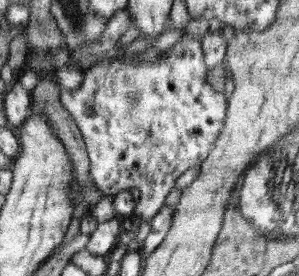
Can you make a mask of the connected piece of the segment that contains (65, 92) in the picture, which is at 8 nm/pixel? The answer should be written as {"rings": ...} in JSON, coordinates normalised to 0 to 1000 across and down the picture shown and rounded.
{"rings":[[[612,123],[605,145],[592,149],[592,159],[579,163],[572,178],[559,178],[538,214],[525,214],[525,221],[478,221],[465,207],[445,228],[431,228],[431,221],[415,228],[405,221],[408,207],[398,203],[405,185],[408,174],[371,181],[344,221],[331,221],[328,232],[284,254],[281,286],[264,322],[234,326],[207,312],[201,319],[201,366],[211,388],[224,395],[224,409],[251,431],[251,453],[258,453],[271,496],[278,496],[278,518],[284,518],[284,540],[291,540],[291,569],[298,569],[298,634],[304,634],[311,663],[318,663],[331,692],[341,692],[344,710],[381,714],[408,685],[431,685],[438,678],[465,685],[472,721],[458,750],[452,750],[448,768],[472,801],[498,801],[552,746],[552,721],[579,678],[585,678],[585,652],[602,634],[612,634],[612,623],[625,620],[625,612],[649,598],[669,598],[696,569],[706,536],[719,525],[722,504],[746,467],[763,362],[749,333],[729,333],[696,297],[696,246],[682,221],[672,145],[666,149],[625,130],[625,123]]]}

